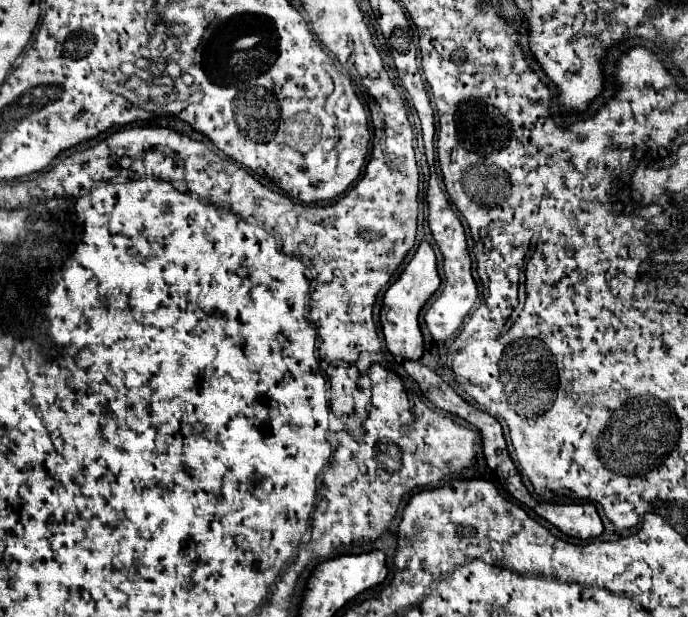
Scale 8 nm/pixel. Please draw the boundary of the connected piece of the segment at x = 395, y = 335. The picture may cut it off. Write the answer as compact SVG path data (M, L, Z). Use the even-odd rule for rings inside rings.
M421 242L405 270L401 272L399 280L393 282L385 296L383 296L383 306L381 306L381 328L385 334L385 342L389 352L395 356L397 362L403 360L419 360L423 354L423 336L419 330L419 310L425 306L425 302L435 294L439 288L441 280L437 274L437 262L435 262L435 252L429 242Z

